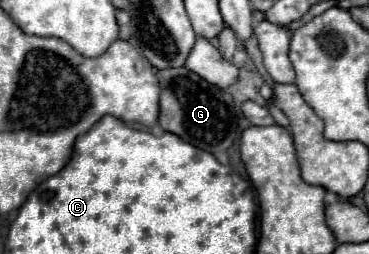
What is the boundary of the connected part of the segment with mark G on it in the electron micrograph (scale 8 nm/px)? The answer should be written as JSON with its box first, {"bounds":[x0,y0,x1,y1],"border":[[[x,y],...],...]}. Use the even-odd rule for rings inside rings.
{"bounds":[157,67,239,155],"border":[[[185,67],[179,69],[163,69],[157,73],[161,83],[161,99],[159,99],[159,127],[179,135],[187,143],[211,151],[213,155],[223,155],[235,143],[239,133],[239,109],[233,97]]]}

